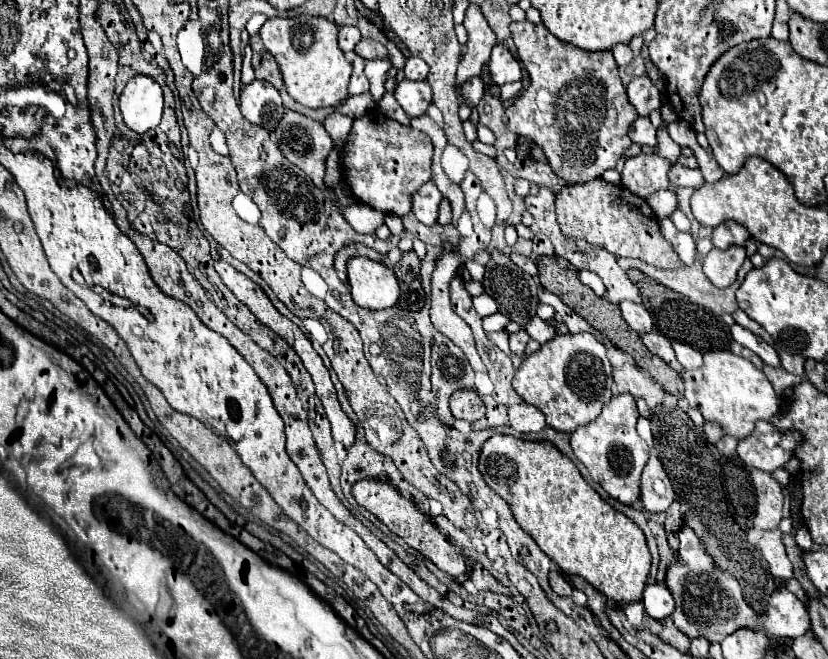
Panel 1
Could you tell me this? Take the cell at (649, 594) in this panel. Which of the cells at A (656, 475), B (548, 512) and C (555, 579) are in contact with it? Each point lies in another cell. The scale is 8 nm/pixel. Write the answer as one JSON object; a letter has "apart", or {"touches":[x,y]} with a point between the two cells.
{"A":"apart","B":{"touches":[642,591]},"C":"apart"}

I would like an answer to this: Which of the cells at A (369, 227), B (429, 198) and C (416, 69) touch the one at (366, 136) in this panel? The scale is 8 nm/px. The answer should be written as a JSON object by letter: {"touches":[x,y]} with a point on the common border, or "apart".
{"A":{"touches":[372,207]},"B":{"touches":[413,193]},"C":"apart"}

